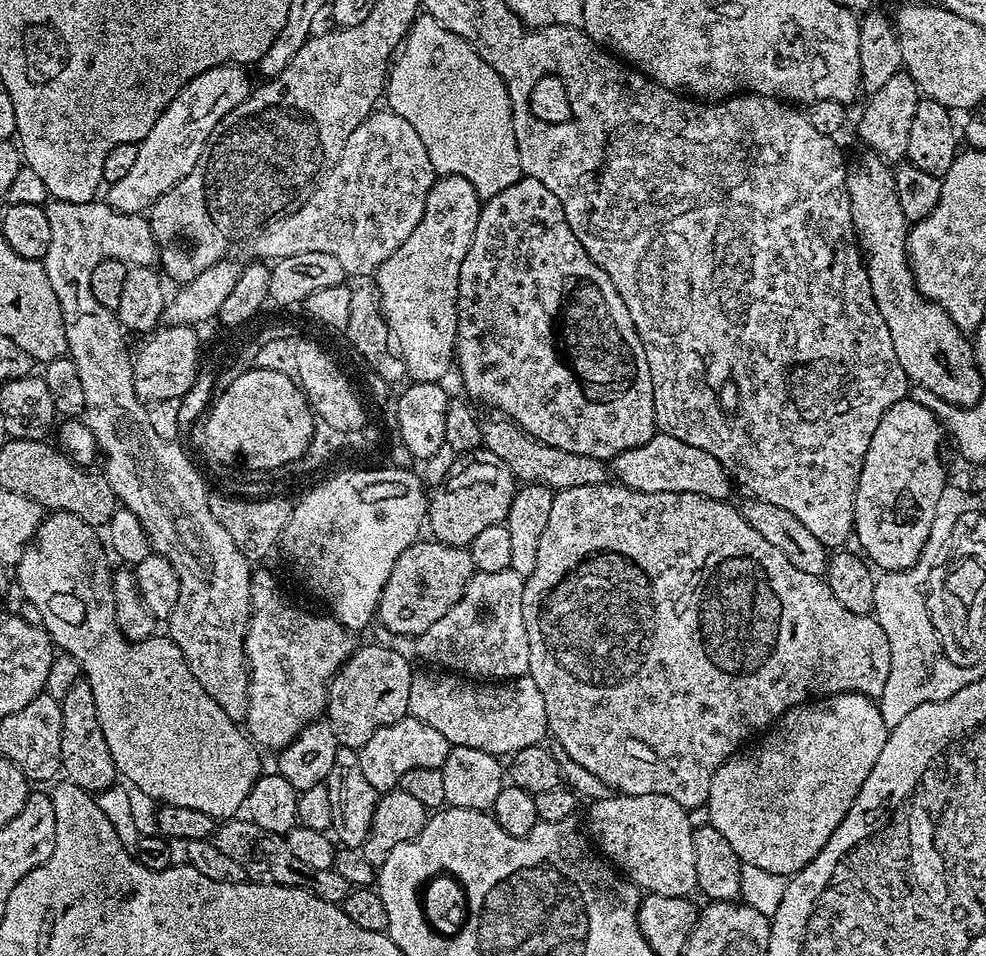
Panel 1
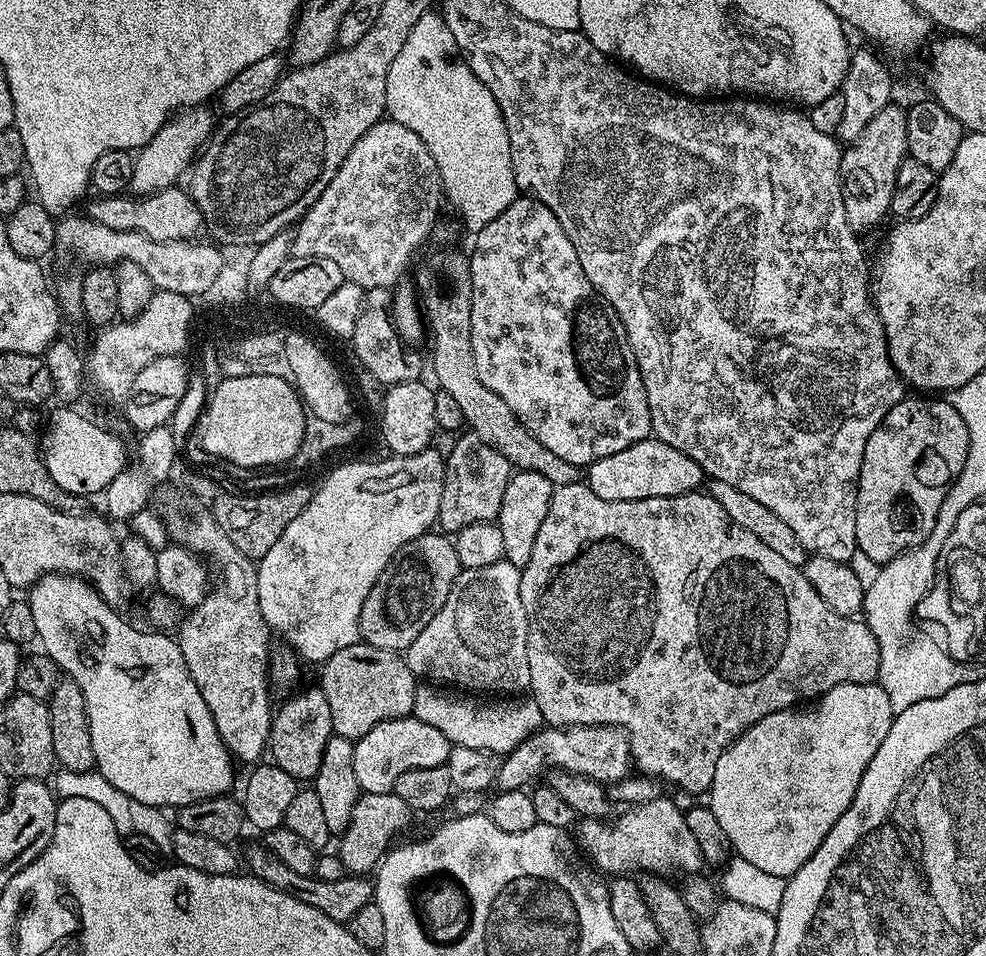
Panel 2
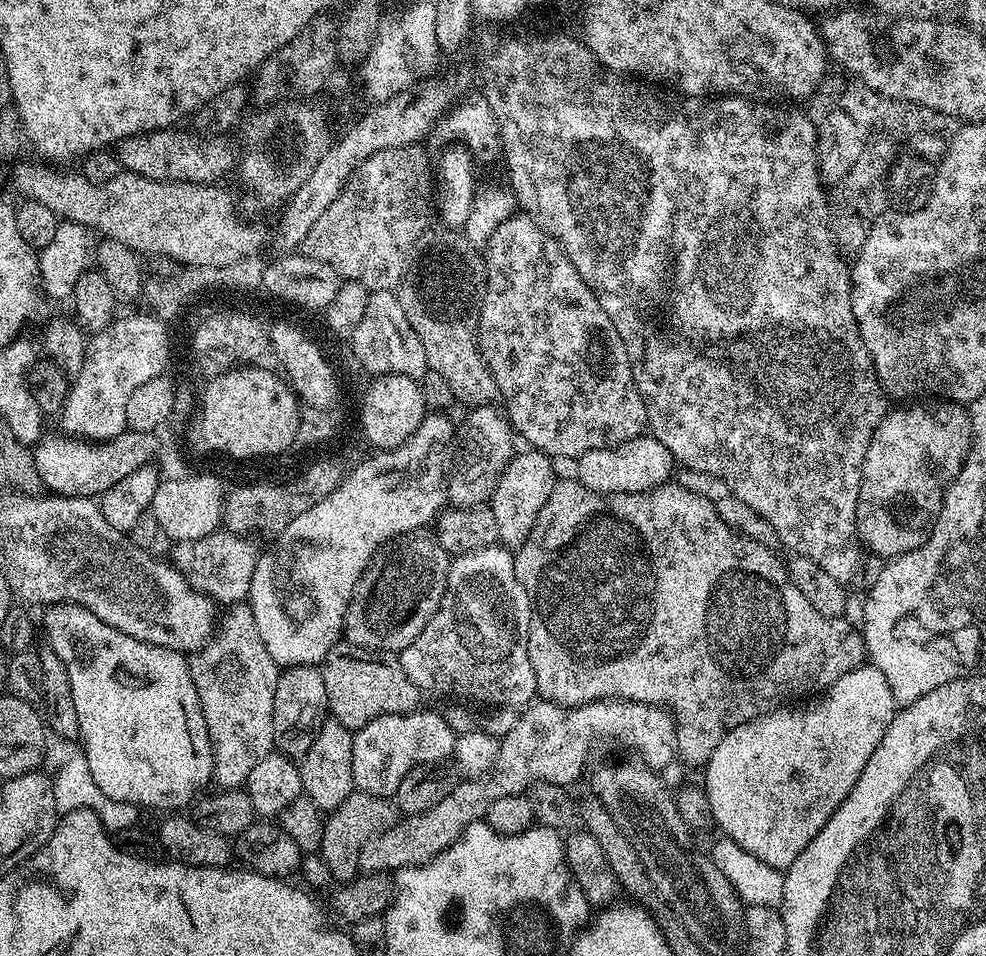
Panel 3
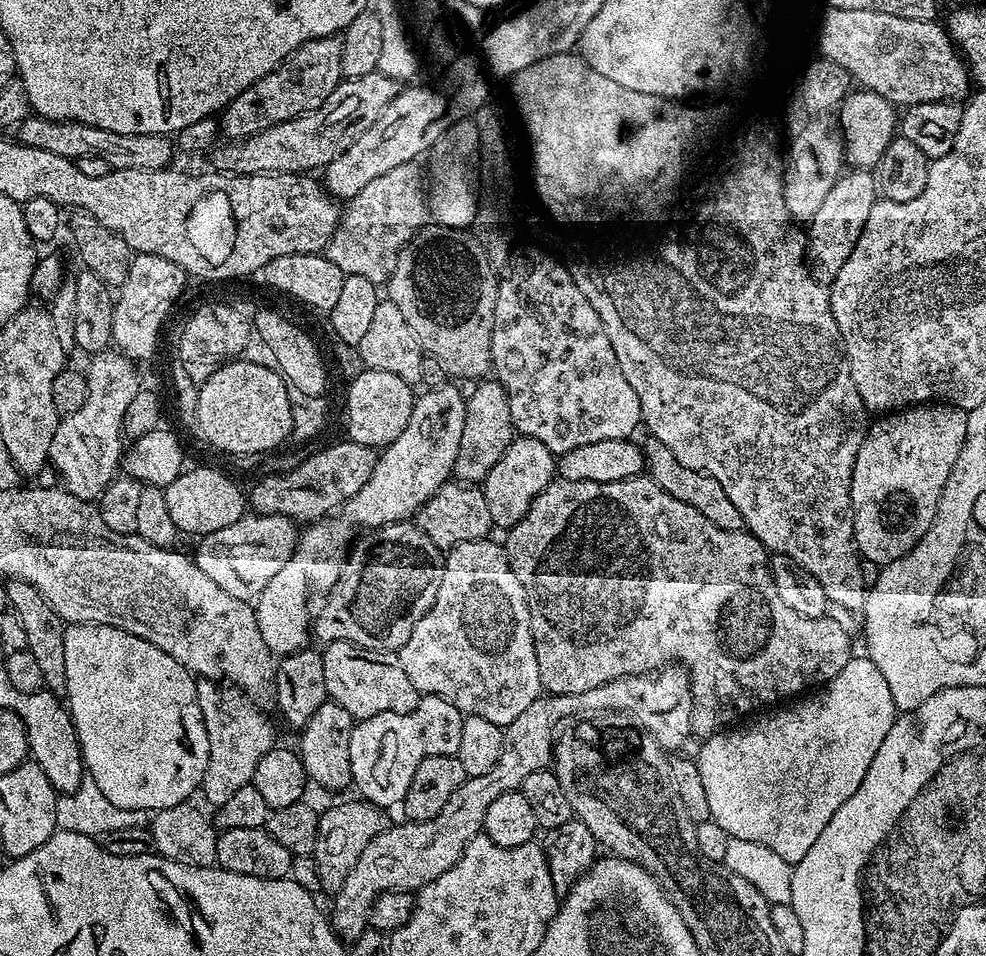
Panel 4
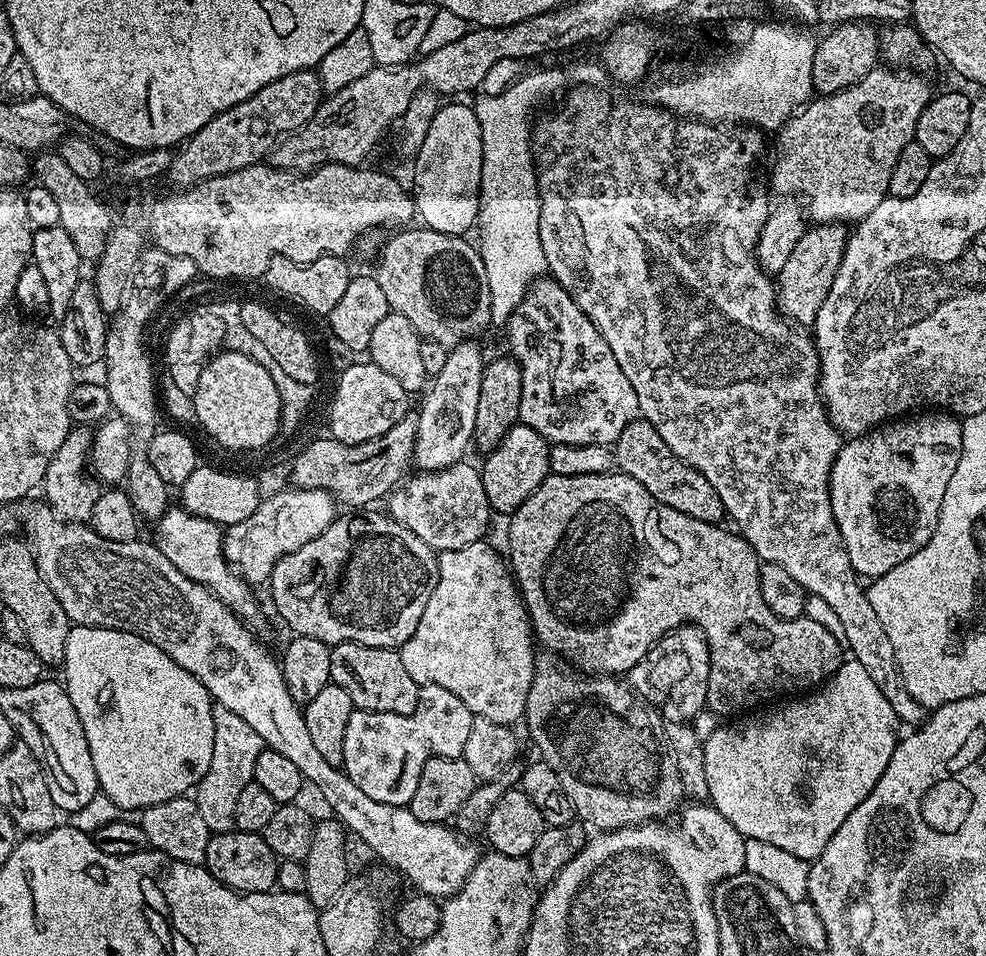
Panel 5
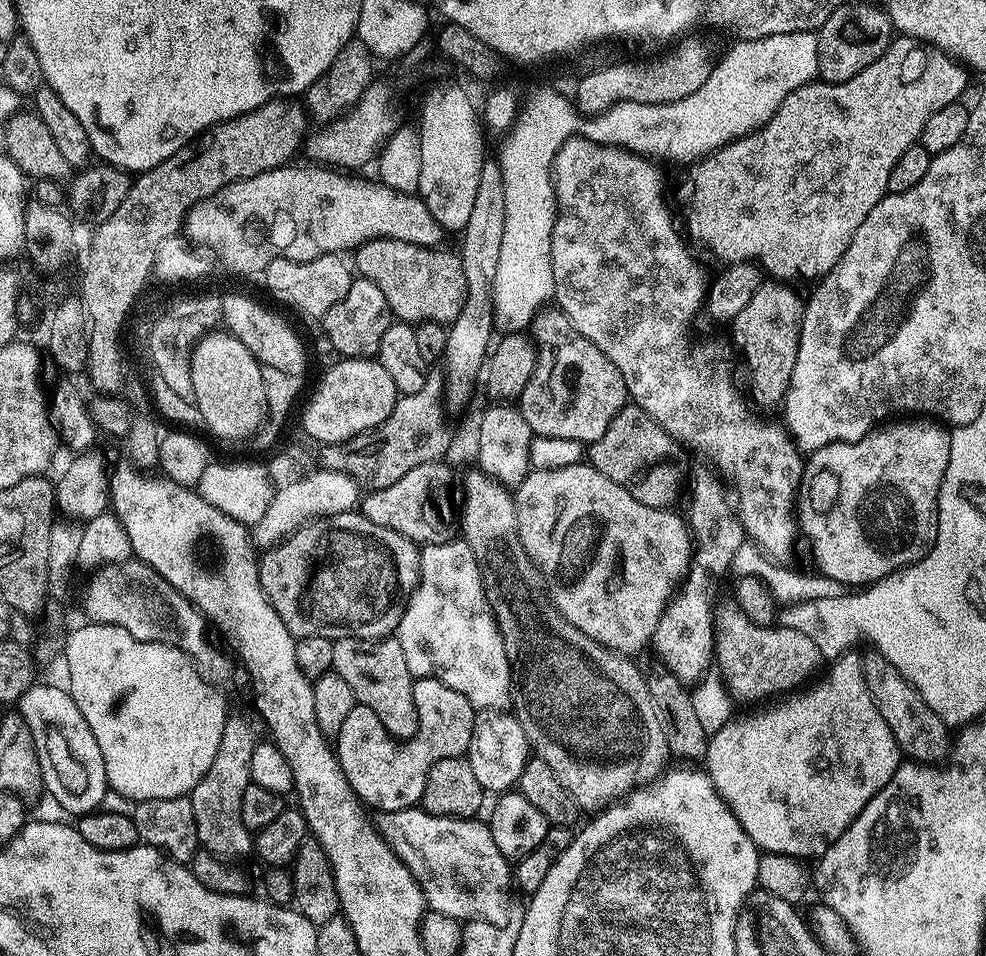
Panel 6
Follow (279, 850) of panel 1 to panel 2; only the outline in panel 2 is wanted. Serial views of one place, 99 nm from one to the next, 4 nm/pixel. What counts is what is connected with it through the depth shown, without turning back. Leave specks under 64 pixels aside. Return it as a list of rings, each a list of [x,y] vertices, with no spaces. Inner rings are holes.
[[[260,842],[250,845],[245,852],[242,852],[242,860],[243,863],[244,860],[248,863],[247,871],[255,876],[257,880],[264,880],[272,887],[282,890],[302,902],[306,902],[306,906],[314,906],[314,910],[322,910],[322,914],[326,914],[326,918],[334,918],[334,922],[339,924],[347,925],[348,920],[354,918],[354,914],[358,914],[358,910],[362,910],[362,906],[371,904],[374,900],[374,884],[367,875],[345,874],[342,878],[338,878],[338,882],[322,882],[315,874],[307,876],[306,874],[298,874],[295,870],[290,870],[290,866],[285,866],[270,848],[265,848],[263,843]]]

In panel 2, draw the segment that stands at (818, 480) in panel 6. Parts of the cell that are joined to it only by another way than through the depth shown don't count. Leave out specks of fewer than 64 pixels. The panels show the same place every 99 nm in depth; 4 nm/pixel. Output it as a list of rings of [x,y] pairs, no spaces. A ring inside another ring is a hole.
[[[905,398],[898,401],[886,418],[882,418],[874,434],[870,434],[870,442],[866,442],[856,499],[856,546],[859,555],[873,560],[876,566],[883,566],[904,552],[919,549],[923,545],[920,543],[931,537],[938,526],[942,502],[962,466],[966,466],[970,434],[966,422],[962,422],[962,414],[958,414],[947,399],[924,399],[928,400]]]

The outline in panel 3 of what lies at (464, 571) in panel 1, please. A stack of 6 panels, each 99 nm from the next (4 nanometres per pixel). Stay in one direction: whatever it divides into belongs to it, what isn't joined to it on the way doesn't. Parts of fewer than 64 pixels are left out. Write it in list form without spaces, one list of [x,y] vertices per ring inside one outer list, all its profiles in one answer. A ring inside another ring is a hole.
[[[409,534],[383,544],[369,562],[348,604],[343,639],[359,648],[389,654],[398,654],[410,646],[442,602],[449,563],[447,550],[432,534]]]

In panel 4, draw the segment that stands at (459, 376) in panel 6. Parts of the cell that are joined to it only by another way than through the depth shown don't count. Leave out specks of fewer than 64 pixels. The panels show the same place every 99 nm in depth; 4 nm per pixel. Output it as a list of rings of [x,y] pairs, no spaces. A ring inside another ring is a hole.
[[[446,382],[440,388],[427,389],[423,393],[425,396],[422,394],[416,396],[416,404],[412,408],[410,422],[406,422],[406,430],[402,430],[402,434],[398,438],[394,438],[394,442],[379,453],[374,466],[374,474],[370,474],[366,486],[362,486],[362,490],[358,490],[358,494],[354,494],[354,498],[344,501],[339,514],[309,523],[305,527],[308,529],[305,532],[303,529],[299,533],[296,549],[294,554],[290,554],[286,566],[282,566],[282,570],[278,570],[278,574],[274,574],[274,578],[270,578],[266,590],[262,590],[262,594],[256,597],[254,607],[258,618],[258,630],[262,630],[262,642],[266,642],[273,657],[283,658],[309,647],[310,612],[308,616],[308,603],[311,602],[315,592],[327,594],[340,581],[350,545],[354,540],[352,531],[355,528],[365,527],[364,529],[371,530],[387,524],[411,521],[422,505],[439,488],[453,479],[452,467],[458,458],[458,446],[462,443],[462,429],[466,426],[466,396],[463,391],[460,393],[455,386],[457,387],[455,383]]]

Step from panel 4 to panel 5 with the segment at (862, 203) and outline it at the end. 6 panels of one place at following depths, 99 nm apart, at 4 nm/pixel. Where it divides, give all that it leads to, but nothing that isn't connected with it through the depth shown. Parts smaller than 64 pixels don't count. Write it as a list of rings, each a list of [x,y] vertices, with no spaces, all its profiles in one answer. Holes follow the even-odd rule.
[[[833,222],[809,227],[802,238],[798,238],[798,246],[794,246],[786,266],[778,273],[778,312],[783,319],[800,326],[815,325],[818,310],[822,302],[826,302],[830,286],[834,286],[838,266],[842,266],[849,235],[849,229],[843,223]]]

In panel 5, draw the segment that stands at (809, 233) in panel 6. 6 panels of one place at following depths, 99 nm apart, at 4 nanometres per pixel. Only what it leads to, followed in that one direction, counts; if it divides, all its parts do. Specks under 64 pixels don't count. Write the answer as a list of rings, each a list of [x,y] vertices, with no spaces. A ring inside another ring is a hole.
[[[877,66],[872,69],[870,74],[866,74],[866,78],[862,78],[862,82],[858,82],[854,86],[850,86],[841,92],[835,92],[830,96],[820,96],[813,98],[793,114],[785,124],[778,129],[780,136],[776,140],[776,157],[772,160],[772,188],[776,192],[784,192],[780,194],[796,194],[792,192],[801,192],[804,195],[803,203],[806,205],[806,216],[809,221],[816,224],[830,224],[833,222],[859,222],[867,218],[870,210],[874,210],[874,206],[878,206],[878,202],[882,202],[888,196],[888,187],[890,186],[890,174],[894,171],[894,162],[898,162],[898,154],[902,154],[902,146],[913,143],[916,135],[916,127],[918,126],[918,114],[922,114],[922,110],[926,110],[926,106],[932,100],[934,89],[924,81],[923,75],[917,74],[911,70],[893,70],[888,66]]]

